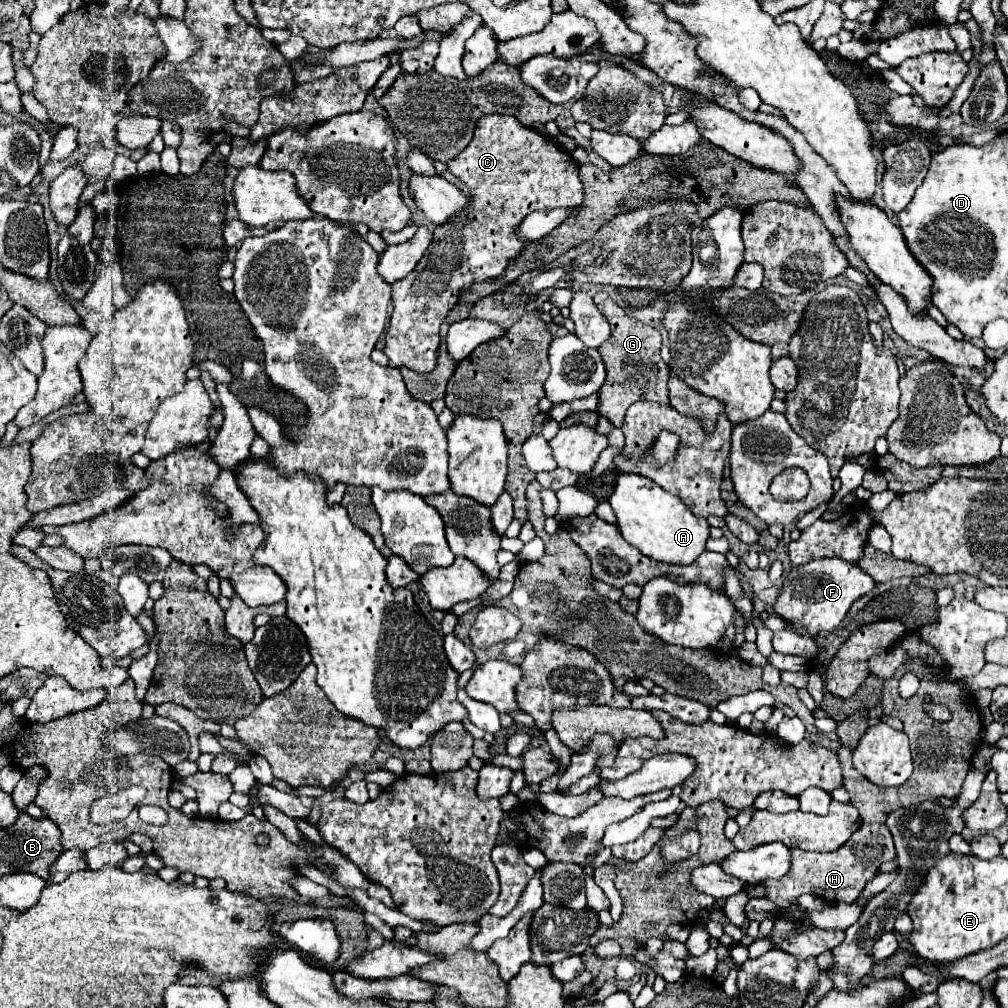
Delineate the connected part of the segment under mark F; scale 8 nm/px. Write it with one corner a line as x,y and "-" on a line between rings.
838,557
812,559
800,567
792,567
786,573
782,591
772,603
772,609
778,617
788,621
796,629
796,633
818,635
820,631
836,629
842,623
850,605
872,589
874,579
856,563
848,563

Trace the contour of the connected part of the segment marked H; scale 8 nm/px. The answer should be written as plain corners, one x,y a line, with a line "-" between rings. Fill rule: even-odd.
872,823
862,825
838,851
834,853
812,853
802,849
792,849
792,867
782,879
769,879
762,882
766,889
766,898
782,910
796,905
798,897
804,893
814,893
822,897
826,903
846,901
852,903
866,883
876,877
882,863
892,861
896,857
892,835
886,825

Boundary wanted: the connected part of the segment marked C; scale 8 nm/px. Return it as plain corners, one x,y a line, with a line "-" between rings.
484,115
472,143
448,161
448,169
470,187
472,205
446,225
436,227
434,241
416,269
402,281
392,283
394,311
384,345
390,367
408,367
418,373
432,371
438,359
440,325
458,303
458,295
474,283
500,277
508,263
524,251
520,237
514,233
520,221
542,209
578,207
584,199
578,163
572,155
508,115

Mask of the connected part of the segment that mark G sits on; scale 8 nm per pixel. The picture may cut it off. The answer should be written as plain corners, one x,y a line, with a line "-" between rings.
604,291
594,295
594,303
598,311
612,325
612,337
598,349
606,365
606,381
600,389
598,413
608,417
614,423
614,427
622,427
626,409
636,401
654,401
660,405
670,405
668,401
670,369
660,357
660,345
662,345
660,333
654,327
628,317
624,309
620,309

